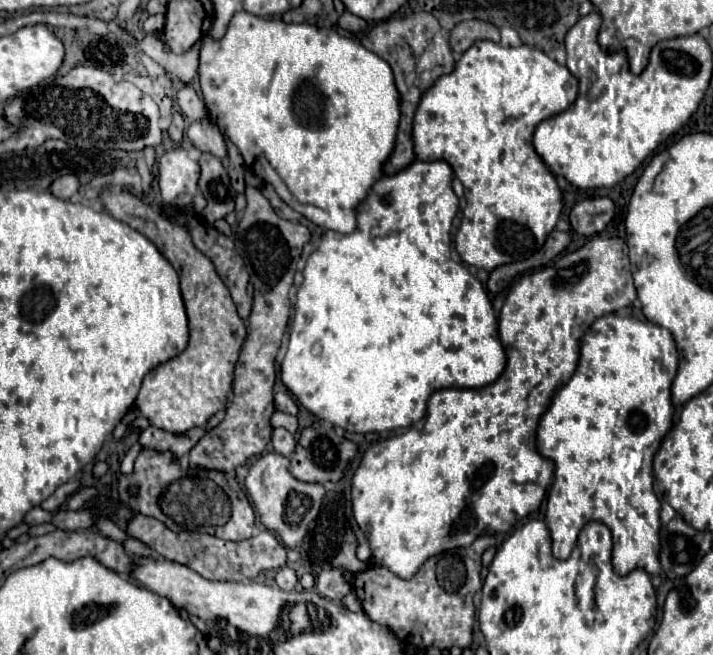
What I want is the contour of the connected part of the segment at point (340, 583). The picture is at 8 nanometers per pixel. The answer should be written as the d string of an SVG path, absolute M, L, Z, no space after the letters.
M323 567L316 579L316 588L320 595L341 600L351 591L340 570L332 567Z

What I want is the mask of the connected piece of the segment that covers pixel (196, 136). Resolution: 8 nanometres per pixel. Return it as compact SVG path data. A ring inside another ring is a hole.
M207 117L207 119L201 119L201 121L195 121L189 125L187 129L187 137L191 139L191 143L203 151L203 153L211 153L219 159L227 157L227 145L225 145L225 139L223 135L219 133L217 125Z

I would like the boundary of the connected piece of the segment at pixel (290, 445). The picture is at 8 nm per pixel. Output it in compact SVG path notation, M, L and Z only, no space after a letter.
M275 429L273 437L271 437L271 443L273 443L275 453L285 455L285 457L291 457L293 451L295 451L295 447L297 447L295 437L287 429Z

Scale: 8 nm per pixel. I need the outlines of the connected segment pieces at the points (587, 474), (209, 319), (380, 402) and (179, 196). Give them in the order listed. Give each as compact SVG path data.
M607 315L597 319L589 331L585 333L583 341L581 341L581 359L579 359L579 367L575 371L575 375L571 377L571 381L555 395L555 399L551 401L551 407L547 409L547 413L541 417L539 421L539 429L537 429L537 449L543 457L549 457L555 461L555 481L551 485L549 491L549 499L547 499L547 527L553 539L553 557L555 559L567 559L579 531L583 529L583 525L587 521L601 521L611 529L613 540L612 549L612 566L617 575L627 575L633 569L643 567L649 575L657 575L661 579L665 579L663 575L663 567L659 567L659 531L661 531L661 503L655 497L653 491L653 473L651 473L651 463L653 463L653 455L659 449L659 443L663 441L663 437L667 435L667 431L671 431L673 427L673 415L675 415L675 407L671 401L671 383L673 377L677 373L677 363L679 363L679 353L675 347L675 339L673 335L665 329L659 327L655 323L649 321L639 321L633 317L619 317L619 315Z
M107 189L101 193L101 199L115 219L143 233L175 267L189 317L191 339L187 349L181 355L169 359L167 363L157 365L145 375L135 407L143 413L143 417L149 419L151 425L171 433L183 433L193 427L205 427L207 421L227 405L233 385L233 369L239 357L239 349L247 337L247 329L241 317L237 315L235 303L225 283L219 279L211 259L207 259L191 243L191 237L183 227L169 221L159 211L145 205L141 199L133 197L127 191L115 193L115 189Z
M415 161L407 169L395 175L383 175L373 185L367 201L357 213L357 231L349 235L327 231L323 235L319 249L311 253L311 257L307 259L307 265L303 269L305 279L301 289L297 291L295 319L293 319L287 353L281 365L281 379L287 385L287 389L299 399L299 403L319 419L343 427L349 433L381 433L397 427L409 427L425 415L427 399L431 397L433 391L447 389L447 387L457 387L457 389L485 387L487 383L495 383L495 379L503 373L503 367L507 365L507 357L503 345L499 343L499 325L491 301L487 297L487 291L479 279L469 273L465 265L451 261L449 255L453 217L457 215L459 209L459 199L453 193L451 179L453 179L453 171L445 161L431 161L431 163Z
M185 149L167 151L159 157L159 189L161 197L169 205L189 205L197 191L199 163L191 161Z

